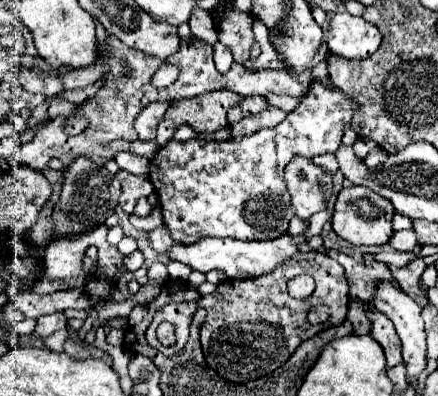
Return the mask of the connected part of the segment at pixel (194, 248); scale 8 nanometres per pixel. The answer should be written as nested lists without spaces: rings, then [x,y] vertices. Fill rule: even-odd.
[[[327,209],[314,214],[310,220],[310,228],[298,236],[290,236],[290,234],[282,234],[282,238],[274,238],[274,240],[258,240],[258,242],[242,242],[242,240],[234,240],[234,238],[202,238],[196,244],[190,246],[174,246],[168,250],[168,258],[170,260],[178,260],[182,264],[192,266],[198,272],[210,272],[210,270],[222,270],[226,272],[226,276],[230,280],[234,278],[258,278],[262,274],[270,274],[270,270],[274,270],[274,266],[290,260],[296,252],[298,252],[298,244],[308,242],[308,238],[320,234],[324,224],[331,220],[334,209]]]

